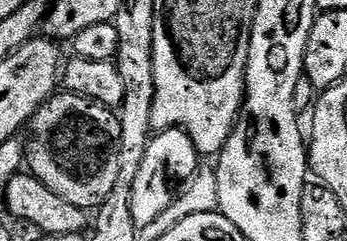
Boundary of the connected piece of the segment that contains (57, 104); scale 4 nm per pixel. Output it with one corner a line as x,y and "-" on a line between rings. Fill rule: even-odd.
55,92
25,126
24,165
48,191
60,195
60,199
87,211
97,210
108,199
120,172
117,112
75,93

